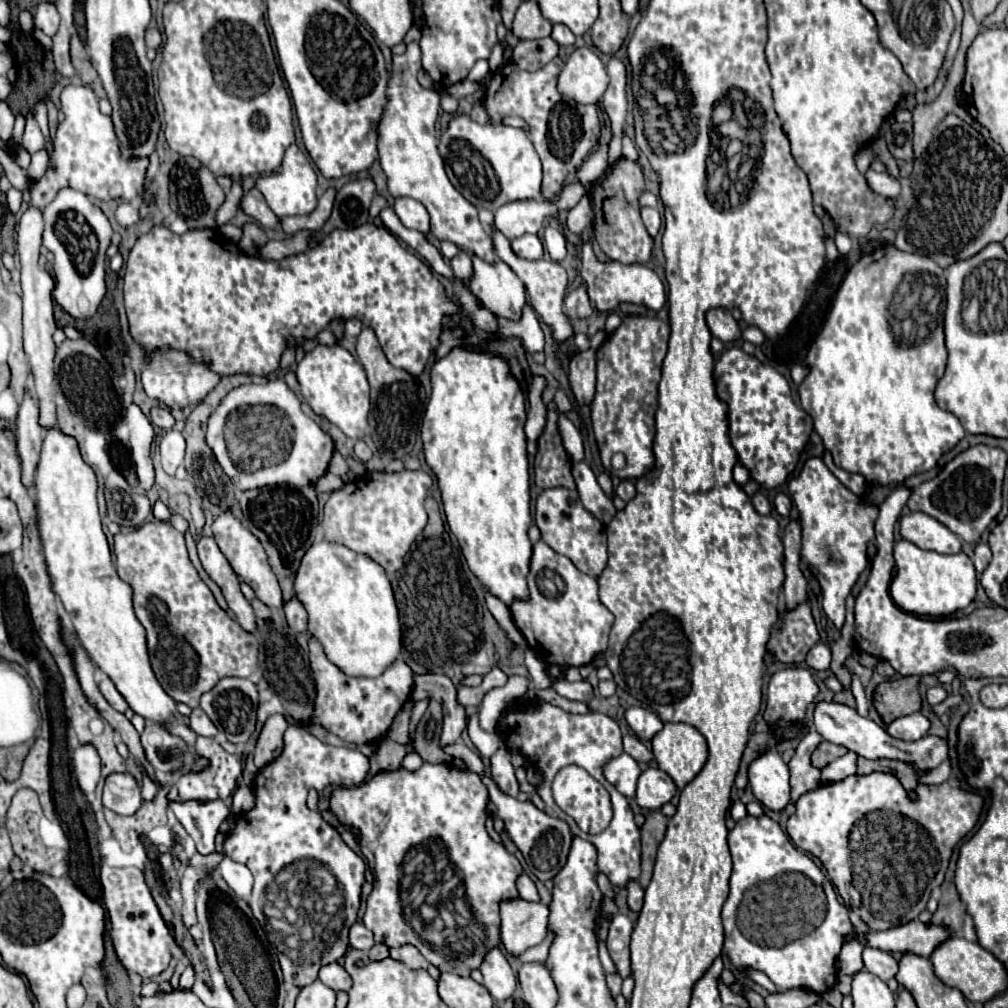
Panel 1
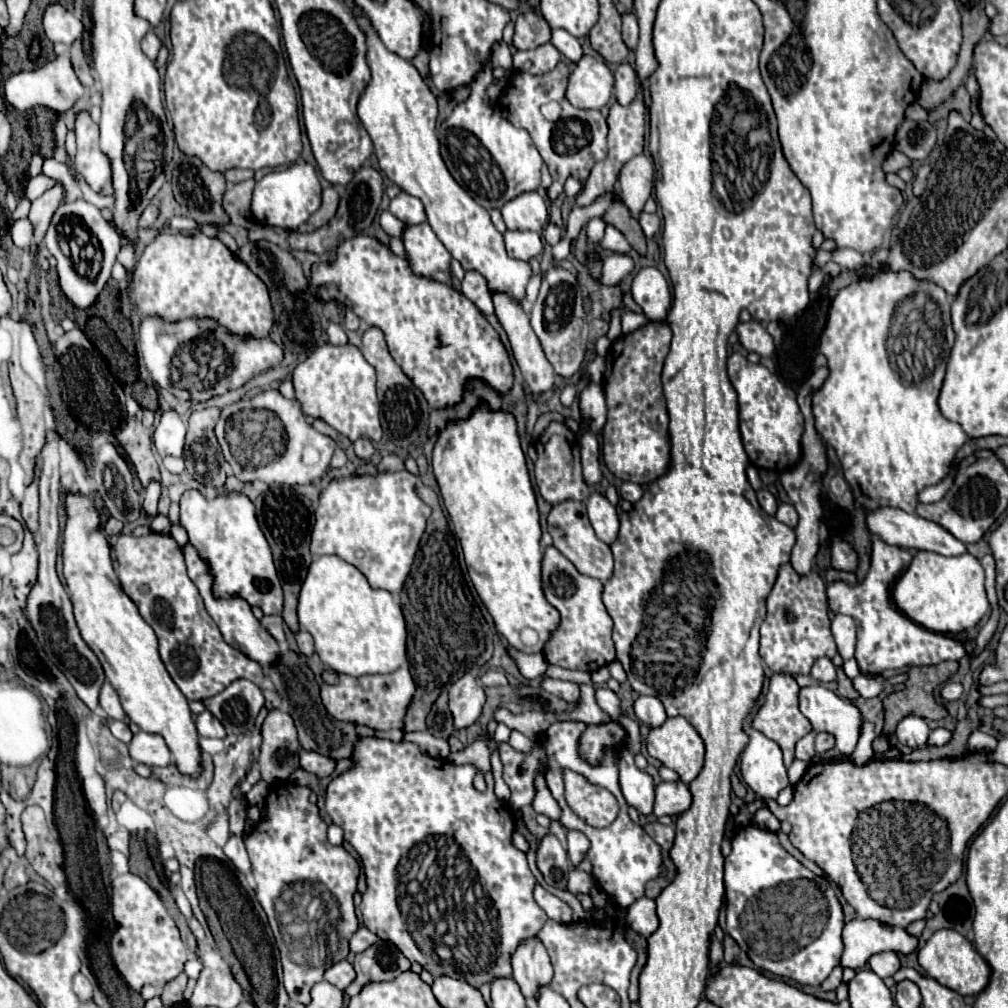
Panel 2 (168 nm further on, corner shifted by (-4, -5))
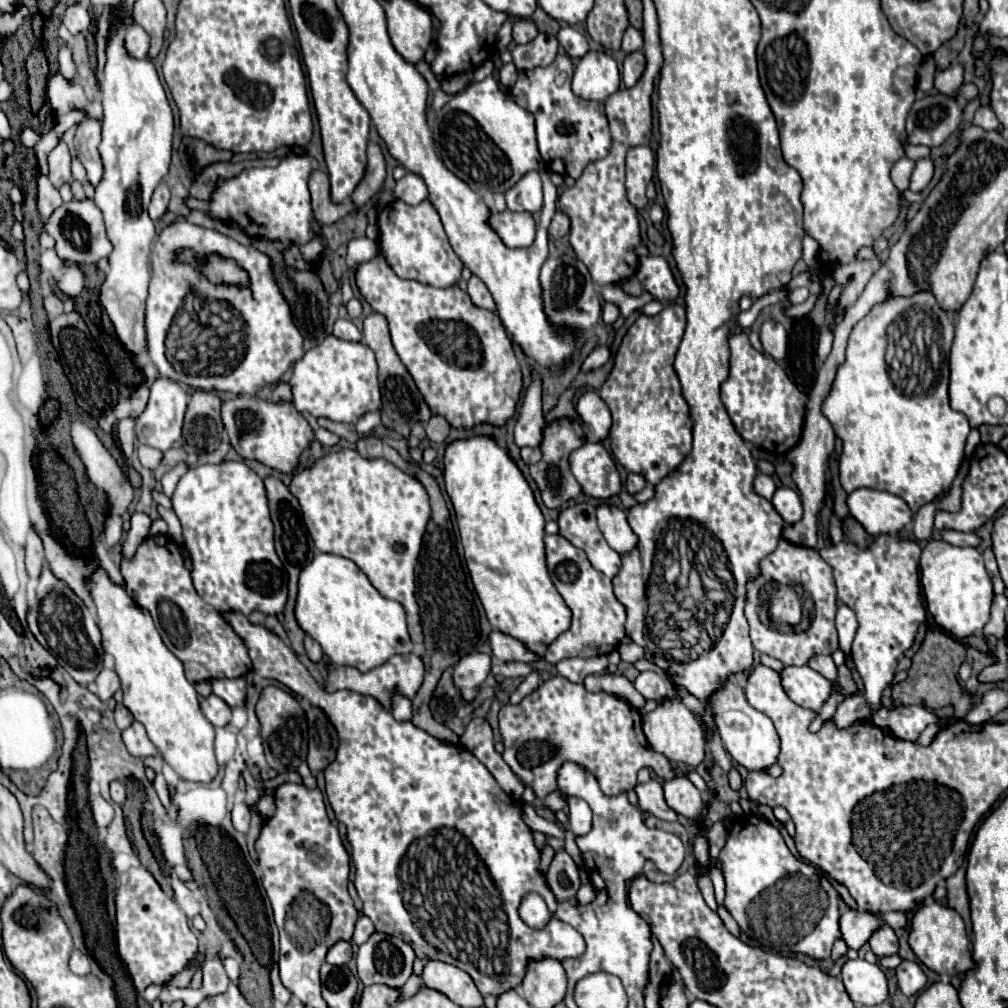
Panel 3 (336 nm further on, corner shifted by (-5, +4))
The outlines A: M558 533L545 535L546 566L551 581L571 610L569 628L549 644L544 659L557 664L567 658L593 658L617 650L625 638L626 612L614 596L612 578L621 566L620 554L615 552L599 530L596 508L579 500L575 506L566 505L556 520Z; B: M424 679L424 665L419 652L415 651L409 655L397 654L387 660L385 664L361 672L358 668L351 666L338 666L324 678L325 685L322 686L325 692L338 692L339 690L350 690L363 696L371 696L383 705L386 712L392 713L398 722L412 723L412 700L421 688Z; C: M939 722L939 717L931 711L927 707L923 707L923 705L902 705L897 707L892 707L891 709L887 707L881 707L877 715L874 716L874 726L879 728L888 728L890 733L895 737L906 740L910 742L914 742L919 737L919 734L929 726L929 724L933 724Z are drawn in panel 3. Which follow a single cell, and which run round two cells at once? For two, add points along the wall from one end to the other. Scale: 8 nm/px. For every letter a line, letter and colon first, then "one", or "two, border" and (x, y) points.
A: two, border (557, 533), (578, 547), (594, 567), (611, 579)
B: two, border (411, 701), (398, 693), (392, 699), (392, 712)
C: one

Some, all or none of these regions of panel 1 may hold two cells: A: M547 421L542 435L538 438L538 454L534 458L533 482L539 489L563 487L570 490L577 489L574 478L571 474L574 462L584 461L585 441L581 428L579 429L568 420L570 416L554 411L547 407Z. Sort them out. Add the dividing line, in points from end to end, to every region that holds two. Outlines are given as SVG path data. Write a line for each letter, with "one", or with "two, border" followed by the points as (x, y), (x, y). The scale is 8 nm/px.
A: two, border (557, 411), (559, 436), (565, 452), (573, 462)

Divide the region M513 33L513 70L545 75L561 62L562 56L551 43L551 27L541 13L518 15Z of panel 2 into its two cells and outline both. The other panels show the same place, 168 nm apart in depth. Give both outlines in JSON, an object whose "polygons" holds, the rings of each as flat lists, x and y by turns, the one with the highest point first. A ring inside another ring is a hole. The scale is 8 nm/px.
{"polygons":[[[526,12,518,15,514,25,514,50,531,50,551,42,551,27,541,13]],[[551,42,531,50,513,51,513,70,531,73,532,75,545,75,561,62,562,56]]]}

